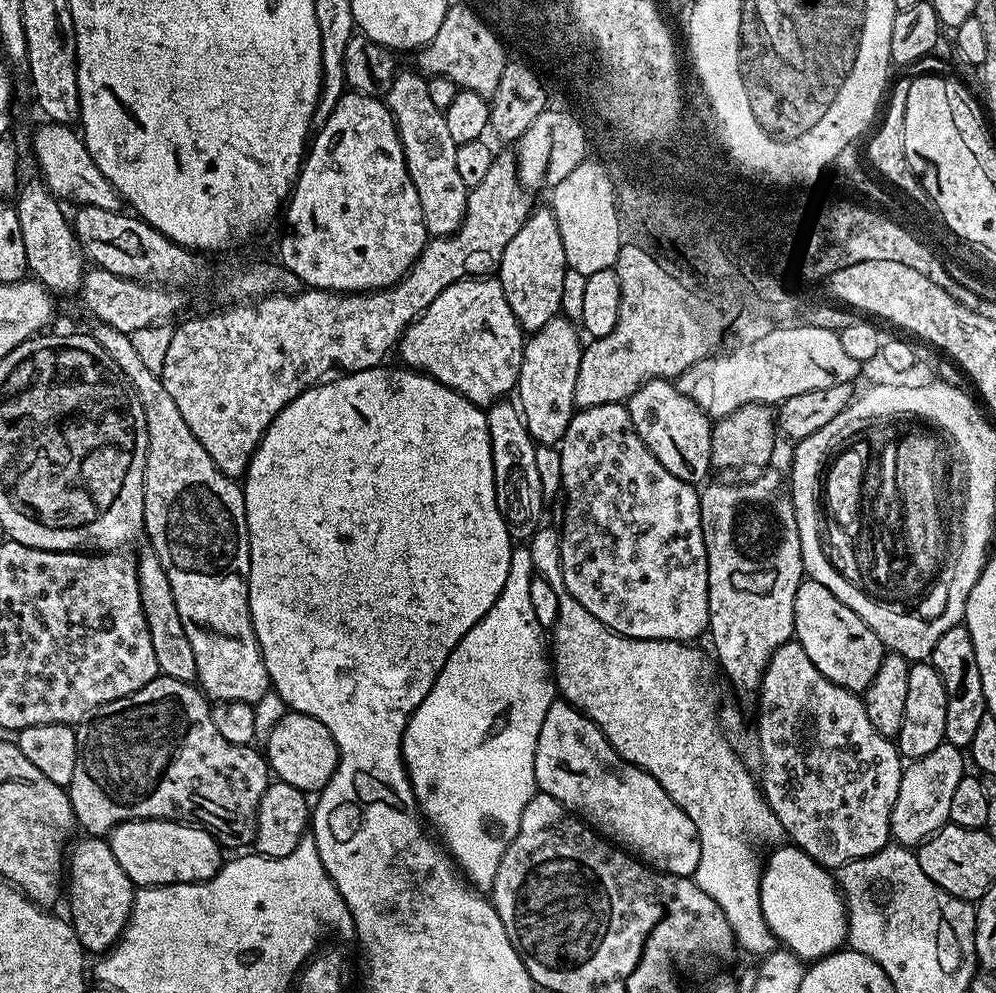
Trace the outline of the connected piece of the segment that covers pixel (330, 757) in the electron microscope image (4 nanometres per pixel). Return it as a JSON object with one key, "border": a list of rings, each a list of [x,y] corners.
{"border":[[[285,711],[278,726],[274,726],[274,730],[270,730],[266,744],[268,744],[266,759],[271,775],[276,780],[286,782],[306,794],[318,794],[328,785],[330,778],[336,774],[340,757],[338,746],[330,734],[330,730],[326,730],[326,726],[322,726],[322,722],[318,722],[318,718],[307,716],[301,712]]]}

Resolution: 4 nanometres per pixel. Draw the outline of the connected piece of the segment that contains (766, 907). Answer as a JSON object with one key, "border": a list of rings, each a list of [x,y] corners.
{"border":[[[776,846],[767,854],[768,861],[763,861],[760,872],[760,905],[765,925],[777,941],[804,962],[815,962],[843,949],[848,913],[835,875],[795,846]]]}

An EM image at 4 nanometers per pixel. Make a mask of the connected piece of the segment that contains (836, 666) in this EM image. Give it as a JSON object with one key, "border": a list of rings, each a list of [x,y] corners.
{"border":[[[803,579],[798,586],[798,594],[794,598],[795,639],[810,654],[810,662],[818,666],[830,682],[842,686],[857,694],[874,682],[874,674],[878,674],[878,666],[882,666],[882,658],[886,654],[884,643],[850,610],[850,606],[842,606],[826,586],[810,579]]]}

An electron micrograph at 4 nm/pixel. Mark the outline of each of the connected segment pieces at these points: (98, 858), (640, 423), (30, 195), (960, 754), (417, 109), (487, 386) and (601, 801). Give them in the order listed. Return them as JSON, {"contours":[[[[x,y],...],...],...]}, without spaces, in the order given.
{"contours":[[[[89,835],[83,839],[76,845],[73,843],[72,853],[66,856],[67,915],[85,953],[103,954],[115,945],[124,932],[132,913],[136,888],[122,866],[118,866],[118,858],[114,858],[114,850],[110,850],[107,839]]],[[[671,379],[647,380],[628,397],[626,407],[638,438],[642,438],[650,454],[654,454],[674,478],[682,478],[682,482],[693,486],[703,485],[709,479],[713,421],[692,399],[682,394]]],[[[24,161],[19,165],[18,176],[21,182],[17,187],[14,207],[17,212],[23,242],[26,247],[26,258],[29,273],[45,288],[53,293],[75,293],[83,280],[86,271],[86,260],[76,240],[69,217],[60,208],[61,203],[54,197],[39,177],[35,176],[35,165]]],[[[943,743],[938,750],[930,750],[922,758],[911,761],[900,773],[898,798],[894,798],[894,810],[890,814],[891,839],[905,846],[919,846],[939,828],[949,823],[950,802],[958,782],[966,775],[965,753],[958,746]]],[[[417,71],[400,73],[392,82],[386,103],[395,118],[403,144],[407,170],[422,203],[423,220],[431,237],[448,236],[460,228],[468,205],[468,187],[456,169],[458,143],[450,132],[448,117],[431,101],[427,79]]],[[[469,278],[466,280],[460,280],[457,284],[451,284],[446,286],[446,290],[442,290],[442,294],[438,294],[438,298],[434,298],[434,302],[430,302],[430,306],[415,320],[409,328],[404,331],[404,335],[400,337],[398,345],[398,353],[407,367],[423,372],[427,375],[434,377],[439,384],[445,384],[447,388],[453,388],[455,392],[460,392],[470,402],[479,404],[481,406],[489,406],[496,401],[503,401],[516,387],[516,379],[520,377],[520,367],[522,366],[522,358],[524,357],[524,341],[526,339],[526,333],[523,328],[520,327],[518,318],[514,314],[512,304],[506,302],[506,294],[502,290],[499,279],[496,278]]],[[[563,698],[553,699],[550,710],[546,710],[546,718],[542,718],[542,730],[538,734],[538,742],[534,750],[534,778],[536,779],[536,786],[539,791],[550,794],[550,798],[557,800],[572,815],[579,816],[588,827],[595,828],[601,836],[607,838],[611,843],[627,850],[636,859],[644,861],[649,868],[654,868],[658,872],[669,872],[671,876],[695,877],[698,858],[700,857],[700,839],[698,838],[698,830],[694,826],[694,822],[690,822],[688,815],[674,803],[670,798],[670,794],[666,794],[666,790],[662,790],[662,786],[649,772],[642,770],[637,764],[631,764],[621,758],[614,750],[614,746],[610,746],[610,742],[604,736],[604,731],[585,712],[579,712],[578,709]]]]}

